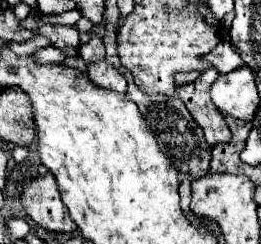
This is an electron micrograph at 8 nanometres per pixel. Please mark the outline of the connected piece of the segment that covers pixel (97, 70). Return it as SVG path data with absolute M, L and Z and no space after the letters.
M106 60L94 62L88 66L88 78L96 80L96 84L104 84L104 88L112 88L114 92L126 94L126 80L124 76Z

